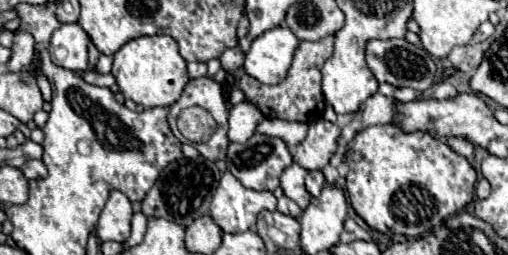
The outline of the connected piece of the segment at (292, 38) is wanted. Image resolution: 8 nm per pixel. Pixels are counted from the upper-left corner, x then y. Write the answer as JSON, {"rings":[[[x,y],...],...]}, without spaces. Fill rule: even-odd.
{"rings":[[[274,27],[252,41],[244,57],[244,71],[266,85],[280,83],[290,65],[300,41],[288,27]]]}

